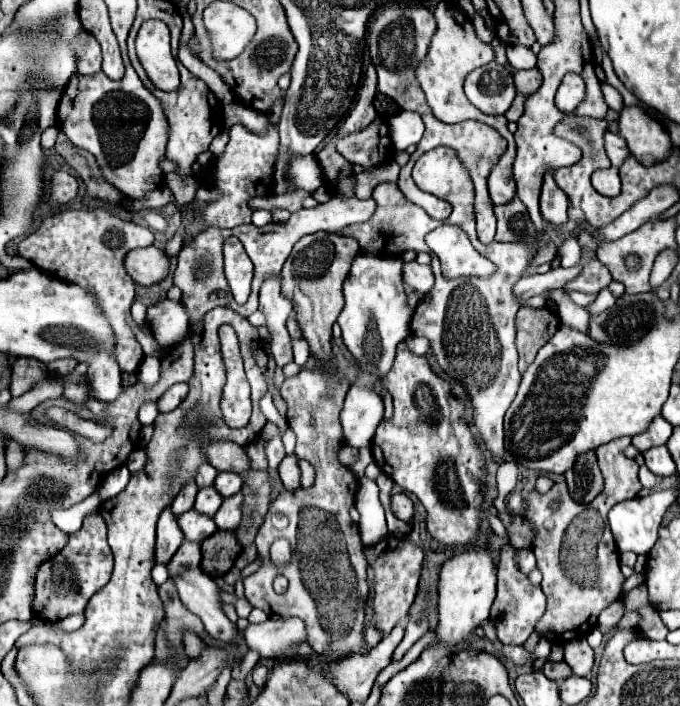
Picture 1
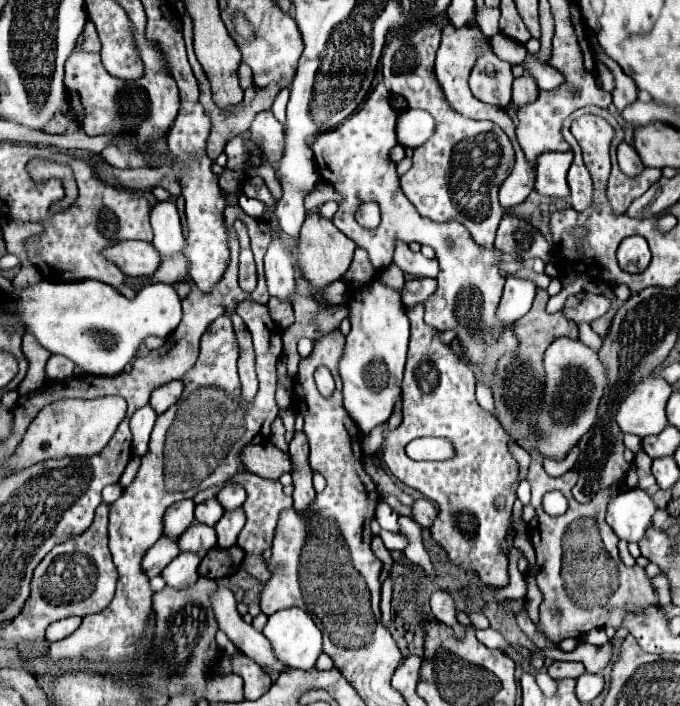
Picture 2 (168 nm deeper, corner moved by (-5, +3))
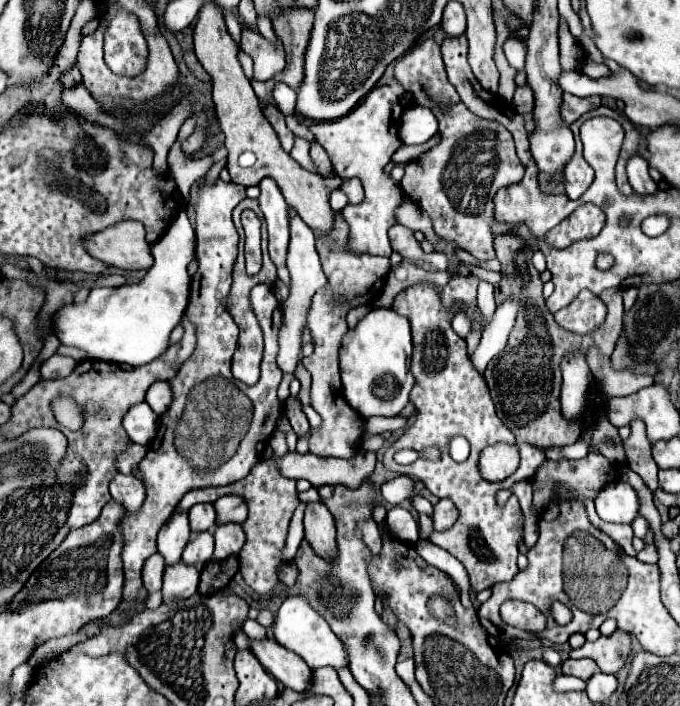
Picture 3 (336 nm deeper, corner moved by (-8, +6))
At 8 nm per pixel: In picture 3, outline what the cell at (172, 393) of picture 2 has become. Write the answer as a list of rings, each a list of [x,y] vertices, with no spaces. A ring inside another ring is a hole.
[[[154,382],[154,386],[146,392],[146,402],[150,404],[150,408],[160,416],[168,410],[170,402],[172,402],[172,388],[168,382]]]

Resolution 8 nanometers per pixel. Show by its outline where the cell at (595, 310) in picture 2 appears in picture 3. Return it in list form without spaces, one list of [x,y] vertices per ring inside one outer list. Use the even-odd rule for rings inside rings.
[[[582,290],[570,302],[570,306],[562,308],[562,316],[560,316],[560,312],[556,312],[554,318],[566,330],[586,334],[586,332],[592,332],[594,328],[598,328],[604,322],[606,304],[598,296],[590,294],[588,290]]]

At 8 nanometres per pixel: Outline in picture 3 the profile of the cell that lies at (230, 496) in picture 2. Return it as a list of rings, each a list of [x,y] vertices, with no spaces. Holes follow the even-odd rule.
[[[222,496],[214,502],[216,508],[216,522],[224,524],[224,522],[244,522],[246,514],[248,514],[248,506],[244,502],[242,496]]]

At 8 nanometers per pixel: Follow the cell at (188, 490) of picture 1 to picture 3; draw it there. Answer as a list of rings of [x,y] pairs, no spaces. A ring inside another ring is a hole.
[[[176,510],[158,532],[158,552],[164,556],[166,564],[174,564],[180,560],[188,540],[190,540],[188,512]]]

